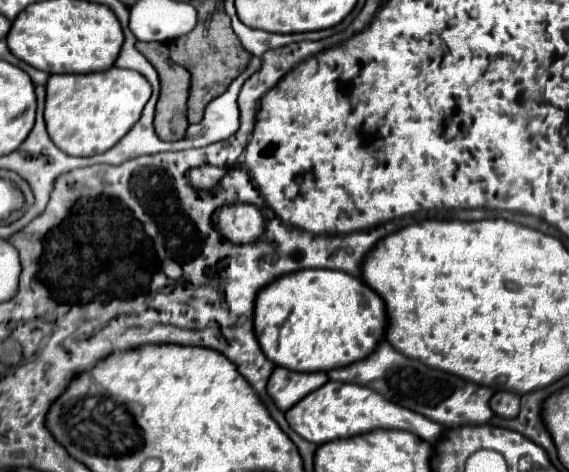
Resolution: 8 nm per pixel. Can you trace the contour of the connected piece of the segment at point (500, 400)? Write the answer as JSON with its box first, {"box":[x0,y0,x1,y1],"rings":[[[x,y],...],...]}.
{"box":[489,391,519,417],"rings":[[[497,391],[491,401],[489,401],[491,409],[495,415],[499,417],[515,417],[519,413],[519,395],[511,393],[511,391]]]}

